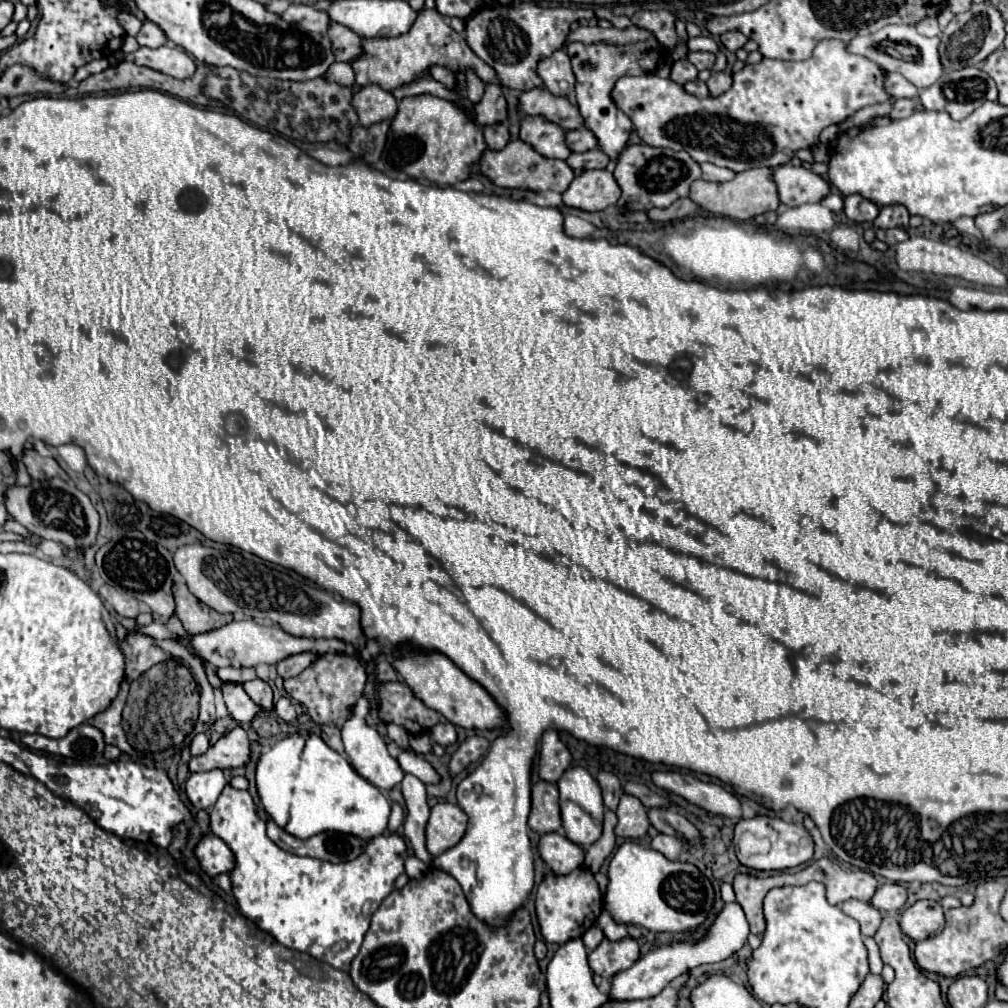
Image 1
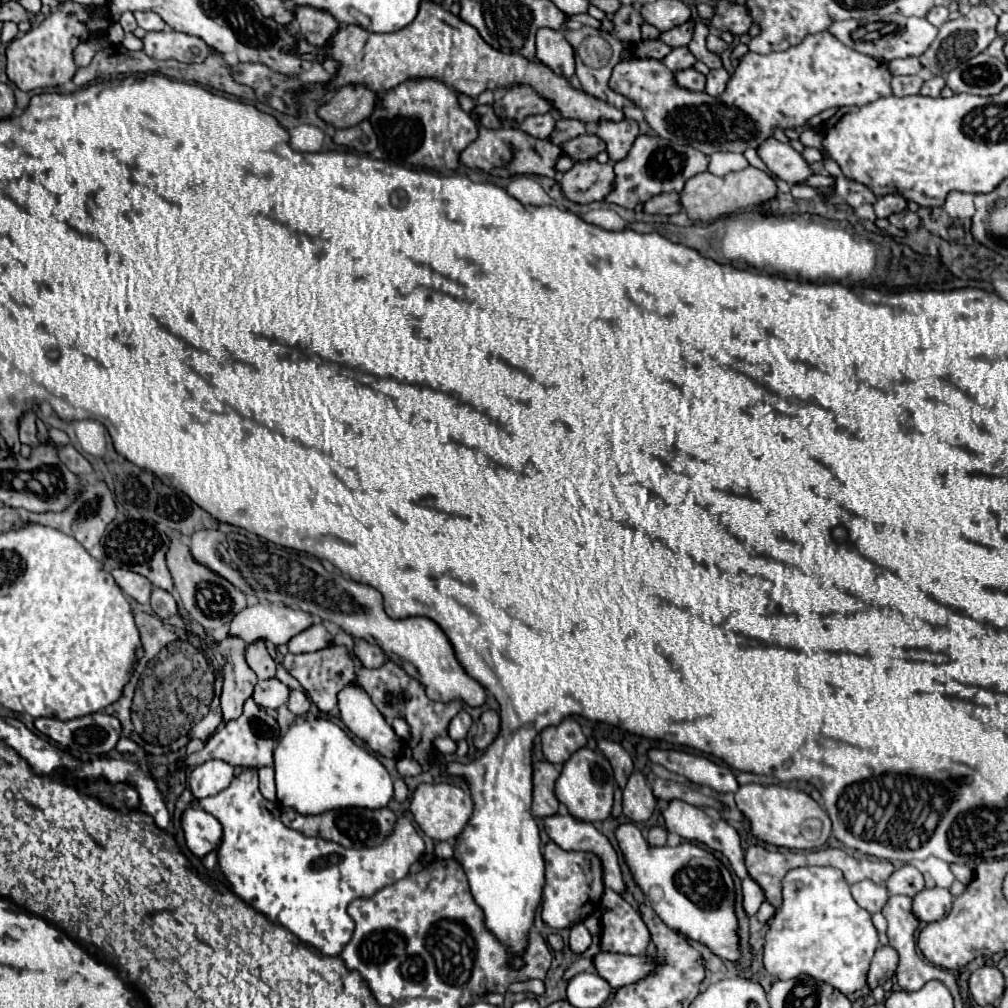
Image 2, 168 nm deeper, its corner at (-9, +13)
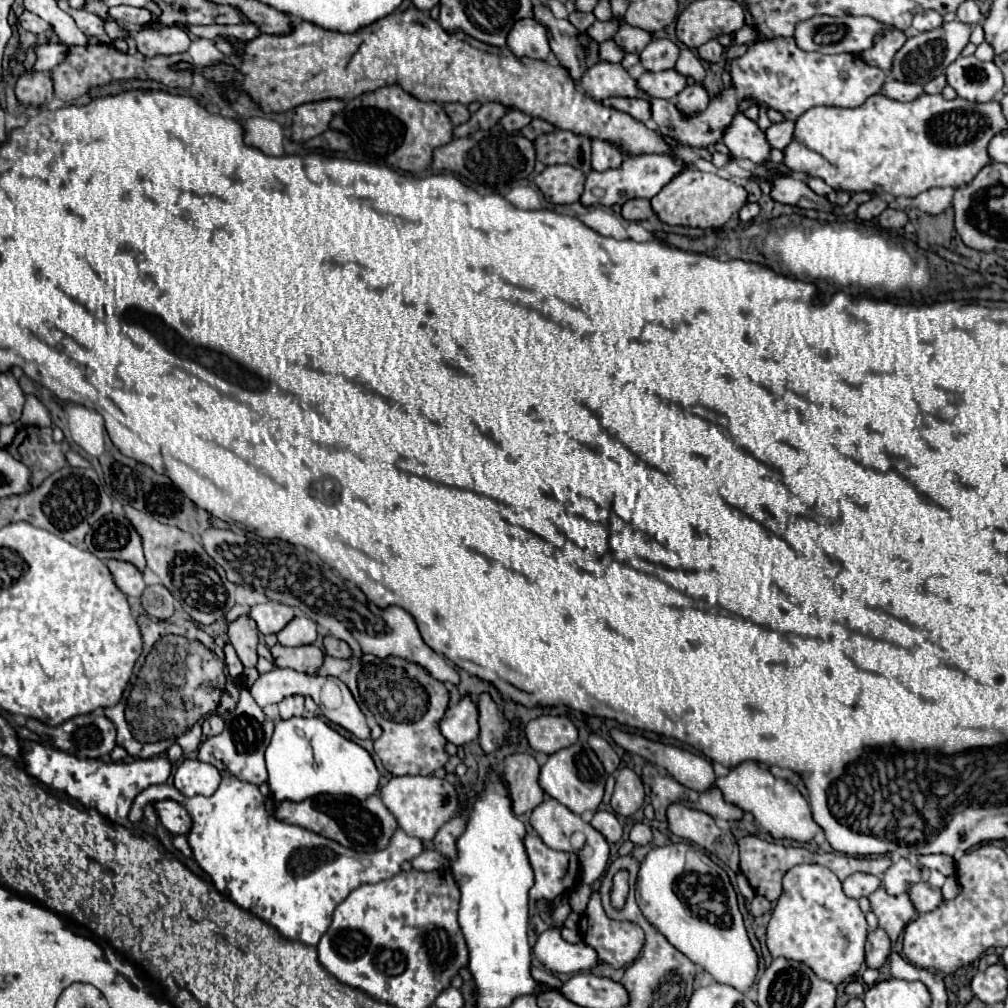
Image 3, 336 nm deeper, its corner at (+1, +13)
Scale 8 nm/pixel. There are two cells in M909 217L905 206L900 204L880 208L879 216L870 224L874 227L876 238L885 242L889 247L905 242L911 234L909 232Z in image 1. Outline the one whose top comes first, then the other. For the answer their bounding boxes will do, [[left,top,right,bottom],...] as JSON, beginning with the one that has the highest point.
[[870,204,909,230],[875,228,911,247]]

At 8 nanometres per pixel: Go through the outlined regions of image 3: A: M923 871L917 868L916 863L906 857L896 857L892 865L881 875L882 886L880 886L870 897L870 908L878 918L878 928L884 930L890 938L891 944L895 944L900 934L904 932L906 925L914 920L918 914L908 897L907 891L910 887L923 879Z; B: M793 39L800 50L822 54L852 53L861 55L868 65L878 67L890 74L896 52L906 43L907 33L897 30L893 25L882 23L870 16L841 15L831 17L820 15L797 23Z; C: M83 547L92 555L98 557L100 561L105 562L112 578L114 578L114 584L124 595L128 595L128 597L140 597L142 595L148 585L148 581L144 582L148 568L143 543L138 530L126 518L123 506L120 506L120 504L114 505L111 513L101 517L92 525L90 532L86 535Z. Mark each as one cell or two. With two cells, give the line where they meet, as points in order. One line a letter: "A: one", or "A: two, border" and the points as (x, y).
A: two, border (883, 885), (883, 888), (889, 894), (906, 894)
B: two, border (895, 29), (878, 35), (873, 40), (872, 46), (866, 48), (861, 54)
C: two, border (104, 561), (116, 558), (130, 562), (144, 575)

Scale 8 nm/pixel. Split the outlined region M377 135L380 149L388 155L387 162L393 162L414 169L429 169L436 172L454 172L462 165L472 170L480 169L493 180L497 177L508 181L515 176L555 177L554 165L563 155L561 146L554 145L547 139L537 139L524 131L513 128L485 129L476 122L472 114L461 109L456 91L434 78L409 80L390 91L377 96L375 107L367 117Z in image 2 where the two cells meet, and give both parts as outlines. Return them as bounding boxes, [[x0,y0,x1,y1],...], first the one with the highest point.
[[367,78,479,172],[459,126,562,182]]

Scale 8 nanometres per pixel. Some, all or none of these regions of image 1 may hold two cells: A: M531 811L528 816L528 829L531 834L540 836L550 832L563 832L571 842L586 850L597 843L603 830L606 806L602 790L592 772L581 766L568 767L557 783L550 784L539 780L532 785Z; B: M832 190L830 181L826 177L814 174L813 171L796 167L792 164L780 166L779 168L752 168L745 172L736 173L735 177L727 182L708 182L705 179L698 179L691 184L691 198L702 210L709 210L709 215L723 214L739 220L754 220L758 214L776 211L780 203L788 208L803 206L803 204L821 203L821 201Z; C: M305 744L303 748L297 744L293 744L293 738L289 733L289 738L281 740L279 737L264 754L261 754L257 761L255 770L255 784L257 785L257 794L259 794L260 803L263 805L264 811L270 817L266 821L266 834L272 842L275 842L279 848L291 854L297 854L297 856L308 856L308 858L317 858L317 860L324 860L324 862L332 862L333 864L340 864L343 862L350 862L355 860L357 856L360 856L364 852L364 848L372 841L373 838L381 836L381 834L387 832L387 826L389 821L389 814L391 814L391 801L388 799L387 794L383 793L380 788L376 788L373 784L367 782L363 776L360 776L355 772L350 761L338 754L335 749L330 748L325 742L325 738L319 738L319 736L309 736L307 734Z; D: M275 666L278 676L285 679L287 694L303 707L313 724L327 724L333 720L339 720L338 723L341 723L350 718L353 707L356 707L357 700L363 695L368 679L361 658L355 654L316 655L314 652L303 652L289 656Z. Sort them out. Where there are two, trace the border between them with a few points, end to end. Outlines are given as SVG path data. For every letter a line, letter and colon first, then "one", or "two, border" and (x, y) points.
A: two, border (556, 783), (559, 795), (558, 805), (561, 828), (563, 831)
B: two, border (773, 169), (772, 179), (776, 184), (778, 200), (780, 202)
C: two, border (269, 818), (296, 837), (305, 838), (323, 831), (339, 831), (360, 837), (366, 844)
D: two, border (316, 655), (313, 661), (302, 671), (285, 679)

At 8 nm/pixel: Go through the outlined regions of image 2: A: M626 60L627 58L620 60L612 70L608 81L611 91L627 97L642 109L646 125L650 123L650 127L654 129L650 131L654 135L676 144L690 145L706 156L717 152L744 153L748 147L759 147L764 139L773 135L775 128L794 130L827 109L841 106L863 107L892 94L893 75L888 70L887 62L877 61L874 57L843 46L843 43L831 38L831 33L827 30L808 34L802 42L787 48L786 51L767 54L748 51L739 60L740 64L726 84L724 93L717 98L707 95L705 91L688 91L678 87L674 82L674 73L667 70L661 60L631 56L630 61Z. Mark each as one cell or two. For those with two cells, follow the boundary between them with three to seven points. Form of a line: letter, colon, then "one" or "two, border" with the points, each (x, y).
A: one

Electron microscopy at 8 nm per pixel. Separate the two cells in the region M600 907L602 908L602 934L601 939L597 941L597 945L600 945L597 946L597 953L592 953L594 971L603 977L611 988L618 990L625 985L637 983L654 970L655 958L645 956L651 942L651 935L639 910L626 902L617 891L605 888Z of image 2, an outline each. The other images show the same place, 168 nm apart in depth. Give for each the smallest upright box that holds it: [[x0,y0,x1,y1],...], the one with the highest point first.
[[597,888,651,955],[592,949,656,990]]

